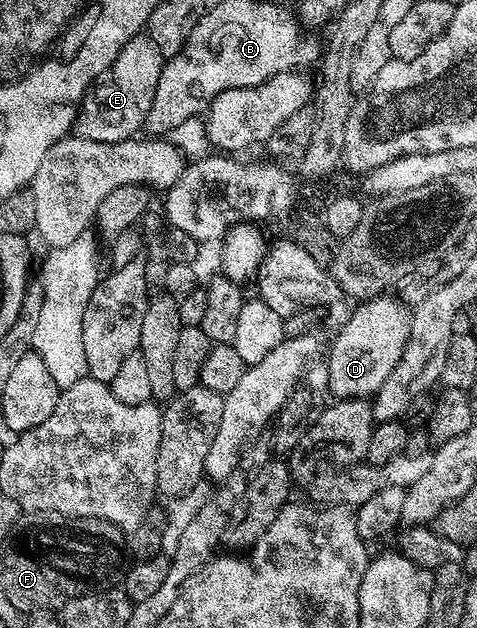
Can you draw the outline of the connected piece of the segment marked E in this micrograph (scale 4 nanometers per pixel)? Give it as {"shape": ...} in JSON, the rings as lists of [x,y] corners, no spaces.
{"shape":[[[149,34],[132,36],[123,46],[123,50],[119,50],[109,69],[93,83],[93,87],[82,98],[77,109],[76,135],[107,143],[136,137],[144,129],[147,112],[151,110],[151,102],[155,99],[155,88],[159,86],[162,63],[162,50]]]}

